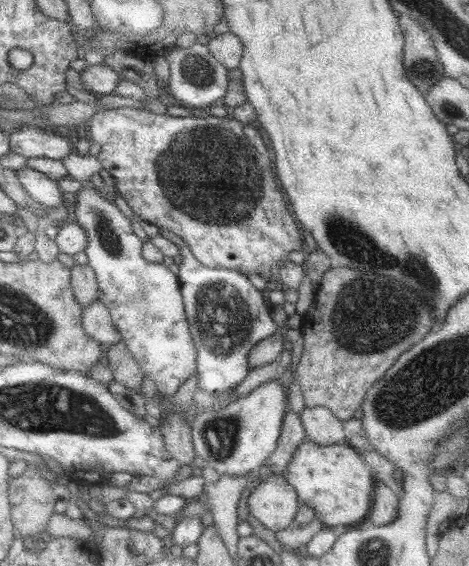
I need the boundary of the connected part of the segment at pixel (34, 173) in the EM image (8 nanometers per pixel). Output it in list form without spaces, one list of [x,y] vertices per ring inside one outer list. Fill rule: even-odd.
[[[30,166],[26,167],[26,169],[21,169],[19,176],[26,189],[40,203],[50,207],[60,207],[62,204],[67,205],[64,200],[64,191],[62,191],[58,180],[54,180],[48,174]]]

